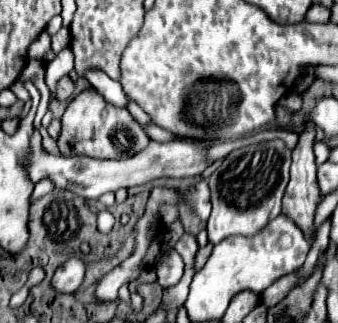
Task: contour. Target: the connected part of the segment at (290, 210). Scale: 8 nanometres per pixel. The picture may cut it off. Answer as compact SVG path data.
M312 120L306 122L306 128L298 134L298 144L292 150L292 168L290 168L290 182L286 186L286 194L282 200L282 214L290 214L290 218L294 218L294 222L298 222L298 226L302 228L302 232L306 234L306 238L310 242L314 242L316 238L316 228L314 228L314 214L318 204L322 202L322 194L320 194L320 186L318 186L318 178L316 178L316 156L314 156L314 136L316 136L316 124Z

